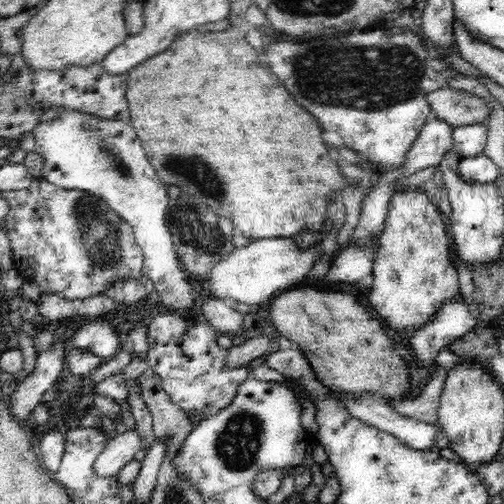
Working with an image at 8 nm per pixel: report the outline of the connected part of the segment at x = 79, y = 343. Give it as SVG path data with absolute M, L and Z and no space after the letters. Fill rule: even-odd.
M110 320L90 322L86 326L79 326L75 331L68 340L68 348L72 346L92 352L103 360L109 360L118 350L120 336ZM102 322L106 322L106 324L102 324Z

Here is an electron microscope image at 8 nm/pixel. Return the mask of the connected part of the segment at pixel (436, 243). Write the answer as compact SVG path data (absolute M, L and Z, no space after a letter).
M418 190L398 191L391 194L390 202L379 239L378 254L372 264L373 283L368 300L372 308L396 332L418 331L423 328L447 302L460 295L458 272L452 252L452 240L447 225L428 196Z

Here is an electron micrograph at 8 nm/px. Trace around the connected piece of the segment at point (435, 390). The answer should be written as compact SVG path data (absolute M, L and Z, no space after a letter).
M436 367L431 377L421 385L421 392L417 397L394 402L394 409L402 416L407 416L420 422L438 424L438 406L443 390L443 381L446 380L448 368Z

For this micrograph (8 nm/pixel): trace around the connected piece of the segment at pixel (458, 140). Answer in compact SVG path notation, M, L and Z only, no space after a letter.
M476 123L456 127L452 132L453 152L456 152L460 159L478 156L485 149L487 143L487 126L485 123Z

